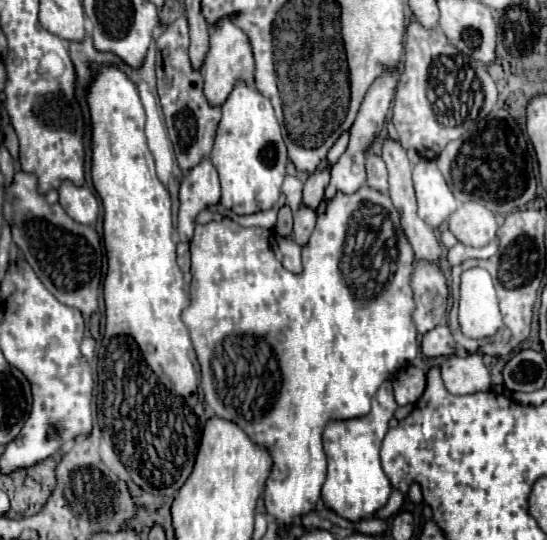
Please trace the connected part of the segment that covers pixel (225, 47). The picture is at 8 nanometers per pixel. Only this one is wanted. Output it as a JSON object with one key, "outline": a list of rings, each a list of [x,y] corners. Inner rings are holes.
{"outline":[[[222,18],[210,30],[210,52],[206,56],[202,72],[204,72],[204,96],[210,102],[210,106],[222,106],[228,94],[234,90],[236,82],[254,86],[254,58],[248,36],[234,22],[230,22],[230,18]]]}

